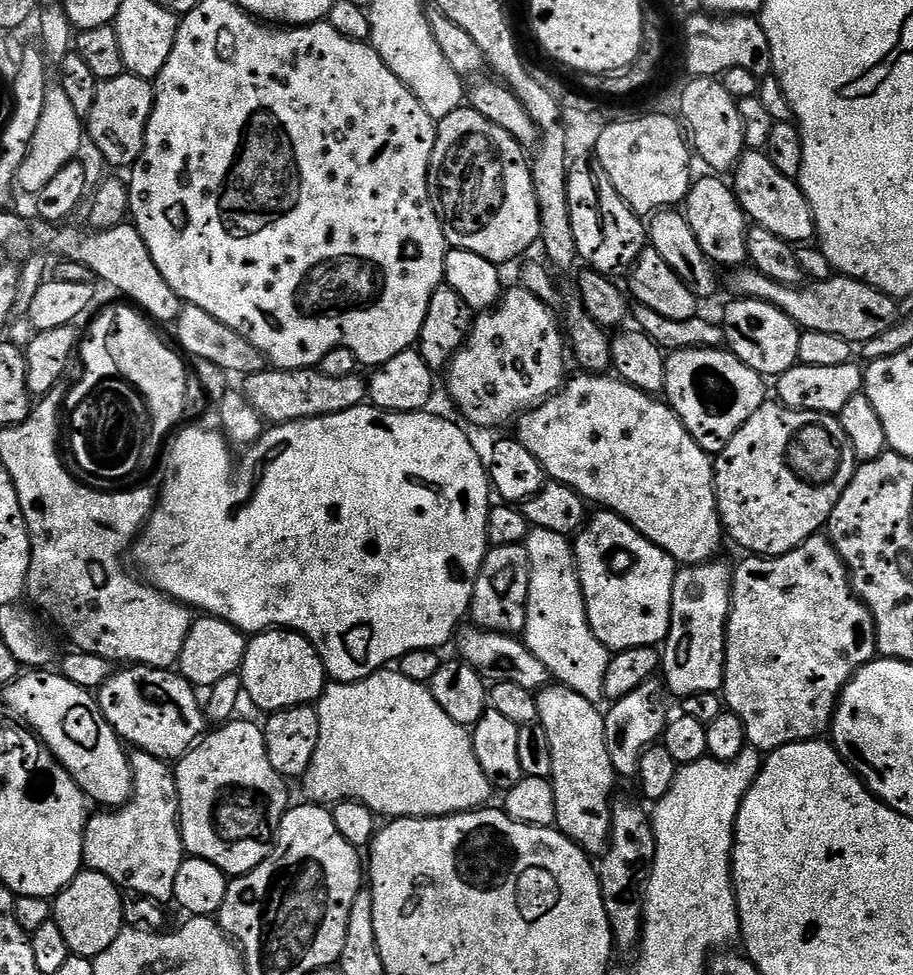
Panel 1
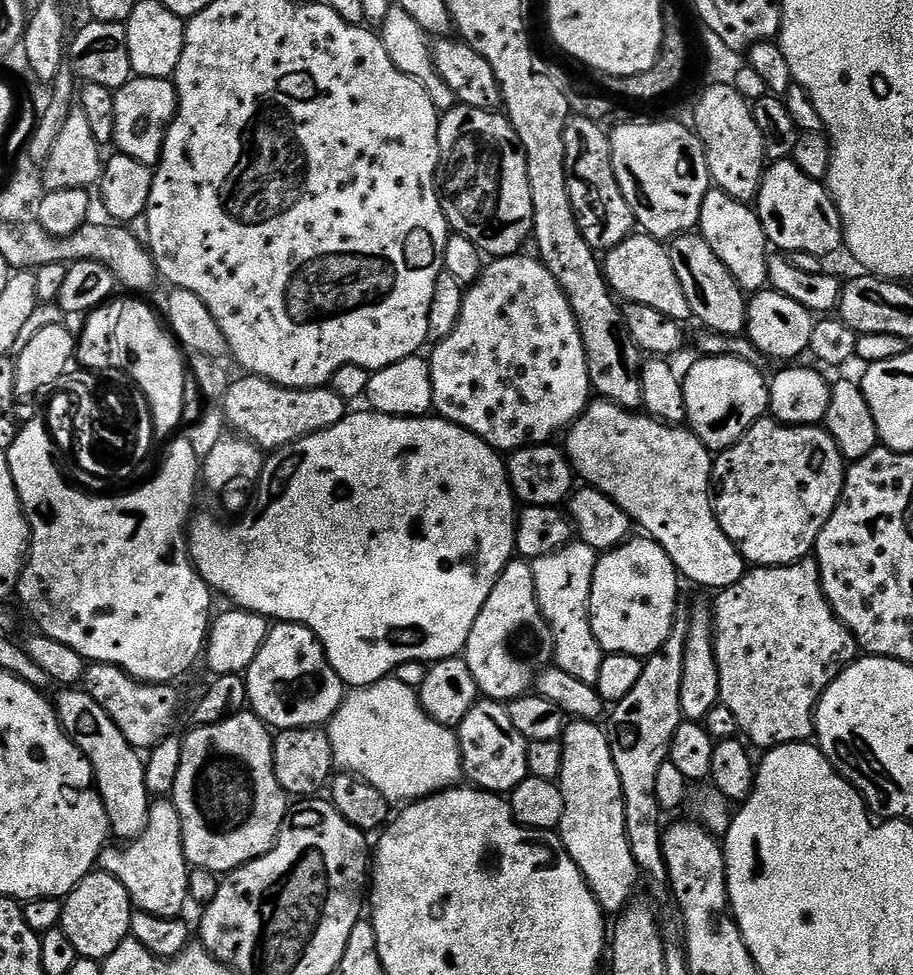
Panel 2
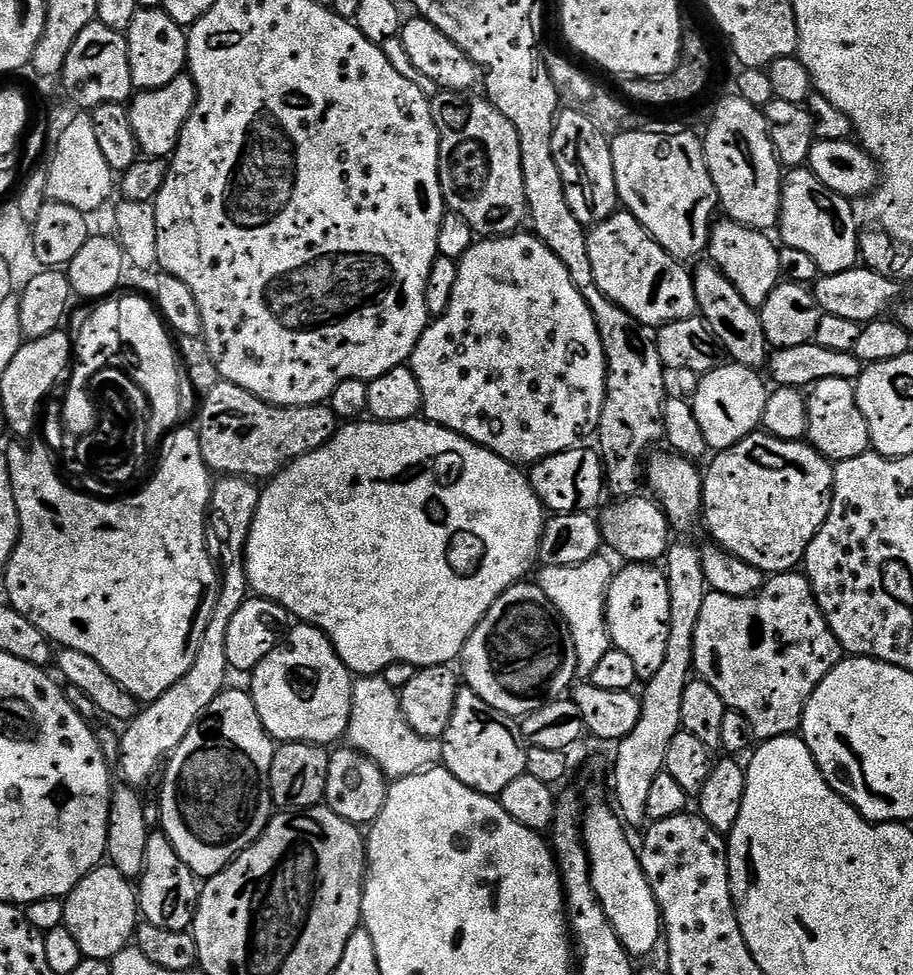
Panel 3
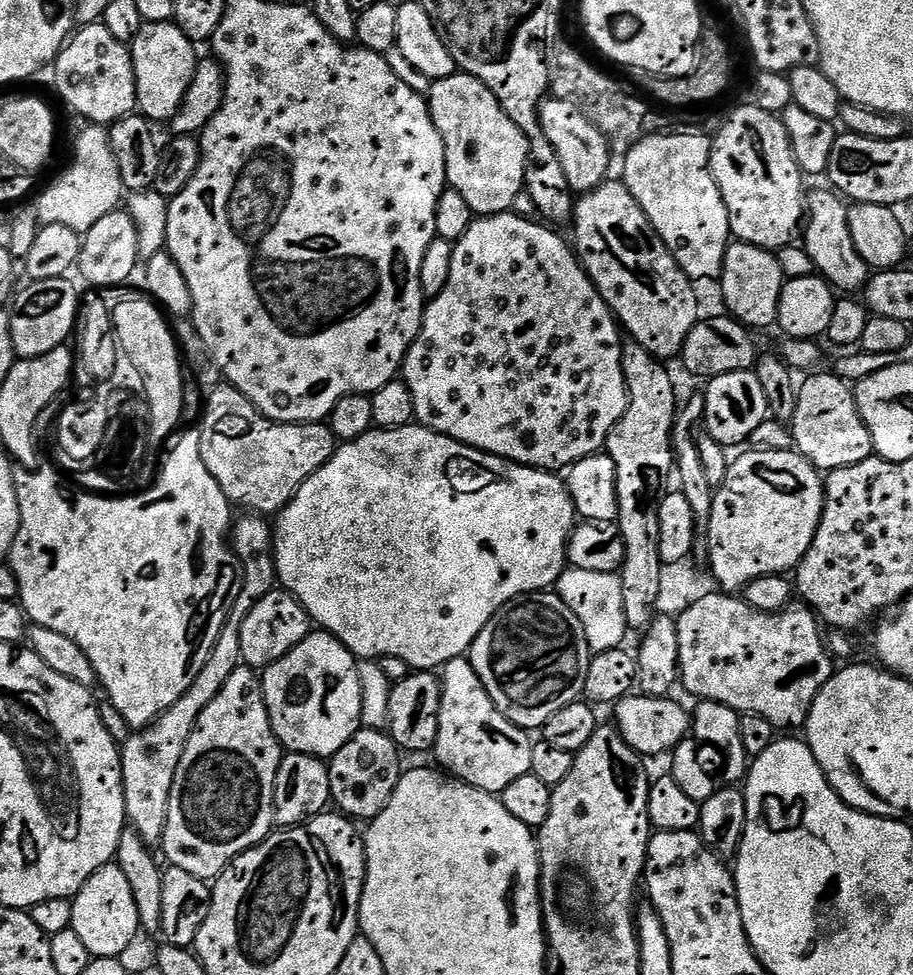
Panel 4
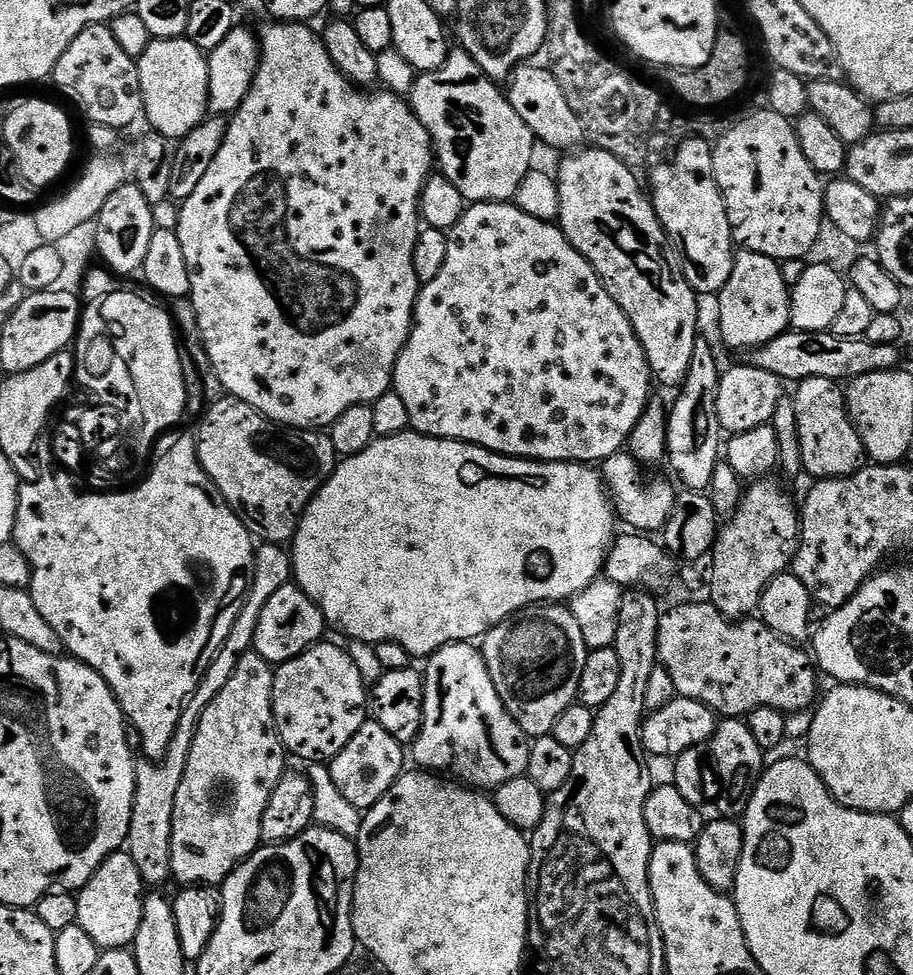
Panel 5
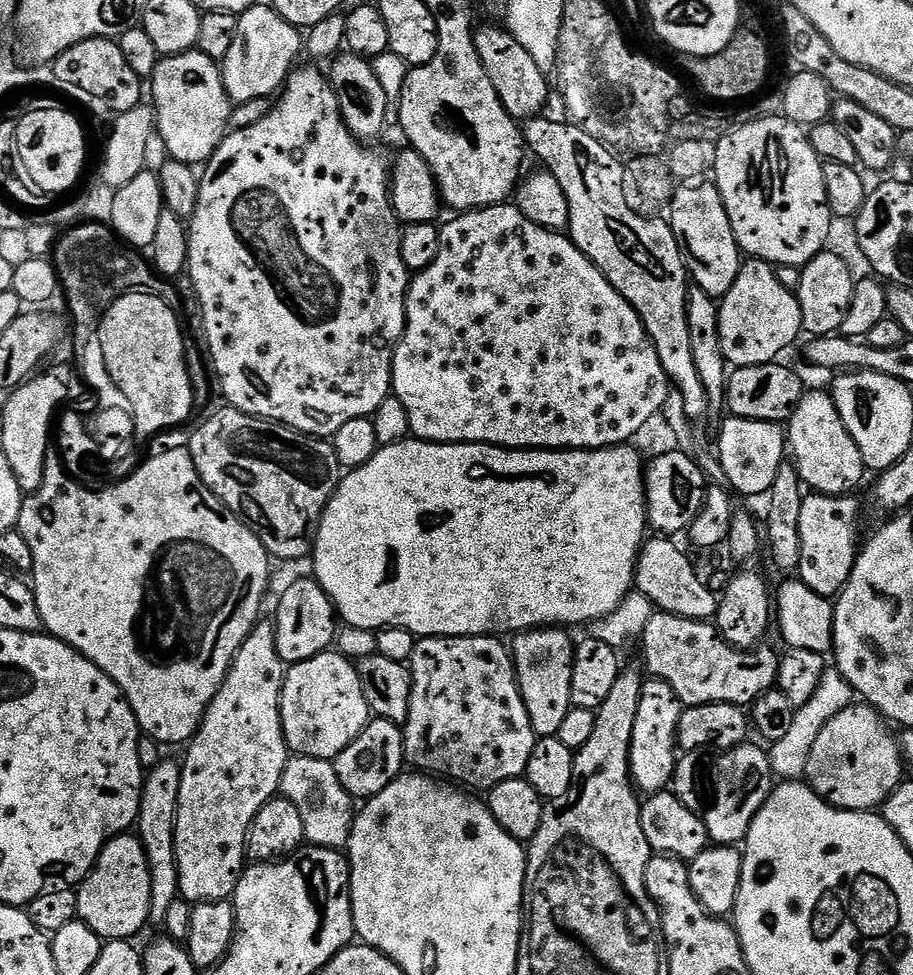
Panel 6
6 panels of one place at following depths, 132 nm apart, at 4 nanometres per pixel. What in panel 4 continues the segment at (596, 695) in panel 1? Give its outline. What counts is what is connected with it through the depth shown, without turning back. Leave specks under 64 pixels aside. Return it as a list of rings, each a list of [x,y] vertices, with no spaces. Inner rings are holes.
[[[568,566],[556,580],[554,591],[562,598],[562,602],[566,602],[566,606],[570,606],[570,610],[574,610],[574,618],[582,622],[591,652],[614,650],[625,643],[624,635],[629,635],[630,629],[626,622],[626,610],[622,606],[622,582],[617,573],[578,570]]]

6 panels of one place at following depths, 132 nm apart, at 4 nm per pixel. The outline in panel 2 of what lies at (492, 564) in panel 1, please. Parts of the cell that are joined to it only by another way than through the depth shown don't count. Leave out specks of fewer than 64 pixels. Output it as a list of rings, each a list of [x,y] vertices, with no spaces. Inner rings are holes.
[[[514,558],[504,567],[498,582],[494,582],[494,590],[490,590],[490,598],[486,598],[478,618],[474,618],[462,655],[470,666],[470,674],[474,674],[478,682],[481,697],[501,702],[529,695],[537,674],[553,663],[554,638],[538,606],[529,561]]]

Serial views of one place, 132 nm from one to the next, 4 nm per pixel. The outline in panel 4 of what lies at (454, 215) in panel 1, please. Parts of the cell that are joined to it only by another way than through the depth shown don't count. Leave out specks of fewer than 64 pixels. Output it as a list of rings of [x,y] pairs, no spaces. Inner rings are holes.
[[[457,70],[450,78],[442,78],[441,80],[435,81],[430,91],[428,91],[426,99],[434,126],[438,130],[438,134],[442,134],[442,142],[446,150],[446,174],[448,175],[448,184],[450,187],[458,190],[458,194],[462,194],[462,198],[466,198],[466,203],[470,205],[470,210],[477,217],[497,216],[499,212],[509,211],[513,207],[512,203],[519,196],[522,196],[524,192],[524,171],[526,170],[526,162],[528,161],[528,139],[524,137],[522,130],[518,130],[518,126],[514,122],[510,122],[506,110],[502,110],[498,98],[494,98],[491,90],[478,78],[468,75],[466,72]]]

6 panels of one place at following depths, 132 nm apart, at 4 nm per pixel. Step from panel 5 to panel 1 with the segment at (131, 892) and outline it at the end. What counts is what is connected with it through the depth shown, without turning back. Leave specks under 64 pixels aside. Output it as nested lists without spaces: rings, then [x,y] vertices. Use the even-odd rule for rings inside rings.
[[[81,870],[55,897],[52,914],[73,956],[95,958],[102,954],[102,950],[109,948],[114,938],[118,938],[118,934],[126,927],[121,889],[110,878],[106,878],[106,874],[91,870]]]

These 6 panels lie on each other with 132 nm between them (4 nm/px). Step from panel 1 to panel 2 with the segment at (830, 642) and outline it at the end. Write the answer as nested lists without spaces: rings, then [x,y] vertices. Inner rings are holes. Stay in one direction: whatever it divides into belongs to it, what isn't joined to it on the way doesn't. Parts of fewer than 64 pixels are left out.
[[[805,558],[797,560],[795,564],[753,567],[745,571],[744,577],[734,582],[734,586],[723,589],[717,596],[720,597],[717,598],[716,604],[714,603],[714,643],[718,662],[720,703],[733,712],[734,718],[738,718],[740,732],[746,737],[747,743],[752,746],[757,744],[760,750],[811,741],[816,730],[816,704],[820,701],[820,695],[858,656],[858,645],[856,639],[852,637],[852,632],[834,614],[834,610],[828,605],[828,599],[824,597],[824,588],[820,584],[820,568],[816,565],[815,559]]]

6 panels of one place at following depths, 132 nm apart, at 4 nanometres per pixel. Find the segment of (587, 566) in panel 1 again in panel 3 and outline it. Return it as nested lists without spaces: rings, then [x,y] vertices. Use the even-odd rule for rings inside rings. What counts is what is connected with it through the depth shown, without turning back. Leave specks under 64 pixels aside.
[[[629,563],[615,573],[608,587],[606,618],[608,633],[615,648],[622,650],[634,661],[636,679],[646,682],[658,674],[666,659],[666,646],[670,638],[670,586],[663,567],[656,564]]]

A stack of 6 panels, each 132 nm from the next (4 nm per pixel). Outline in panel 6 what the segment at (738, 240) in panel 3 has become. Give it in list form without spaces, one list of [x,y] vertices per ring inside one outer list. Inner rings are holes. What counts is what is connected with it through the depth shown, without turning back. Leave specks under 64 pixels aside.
[[[748,258],[734,278],[734,286],[719,301],[722,354],[733,369],[762,366],[779,361],[780,356],[804,332],[802,310],[796,293],[778,282],[776,268],[766,260]]]

